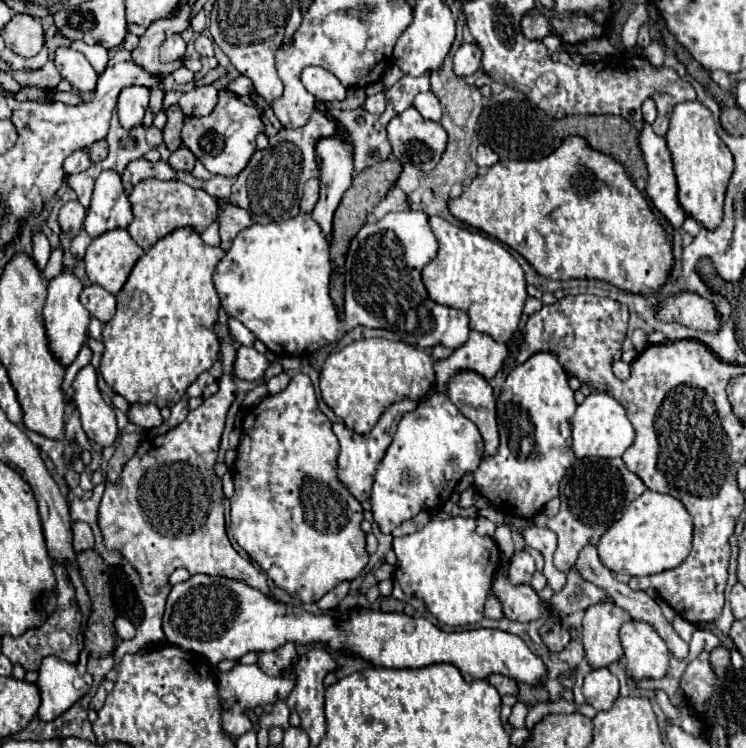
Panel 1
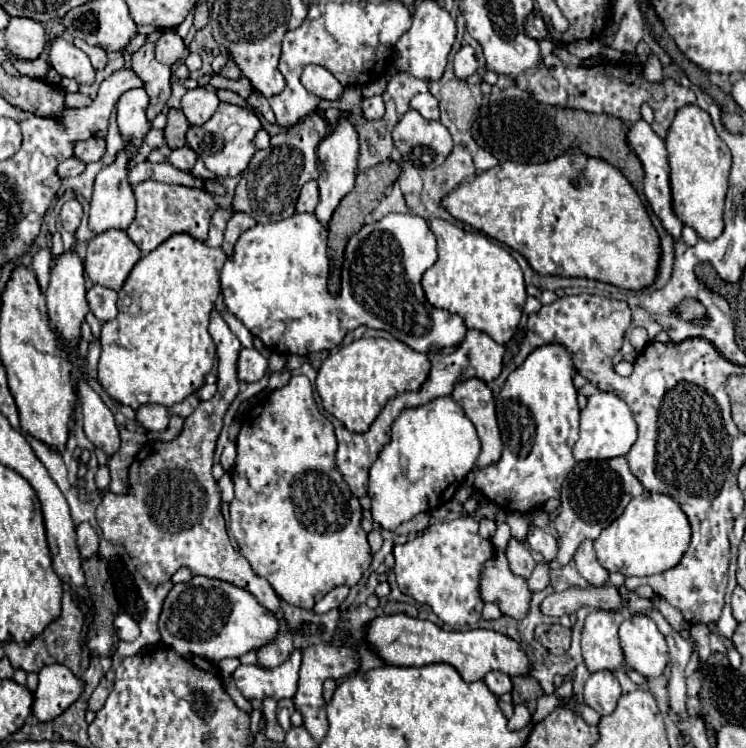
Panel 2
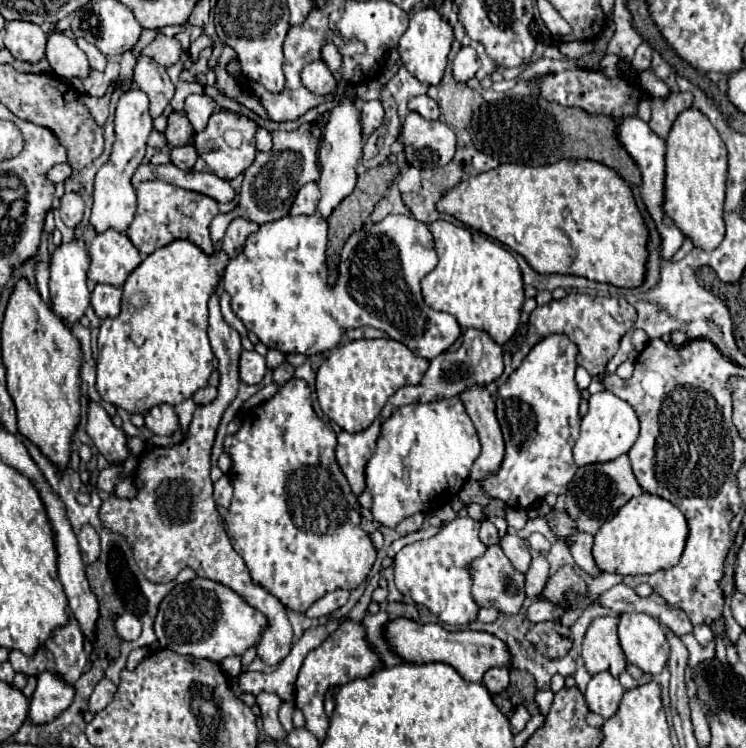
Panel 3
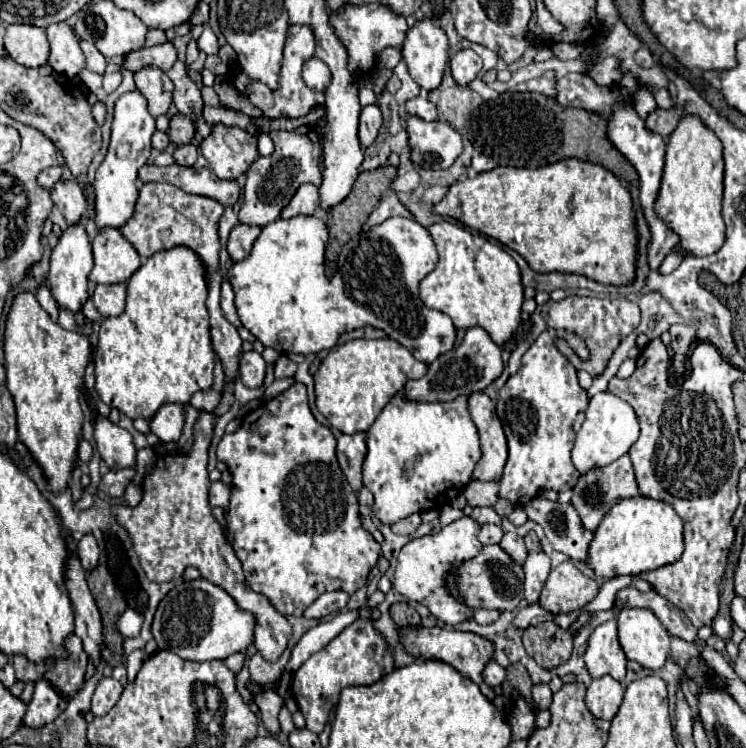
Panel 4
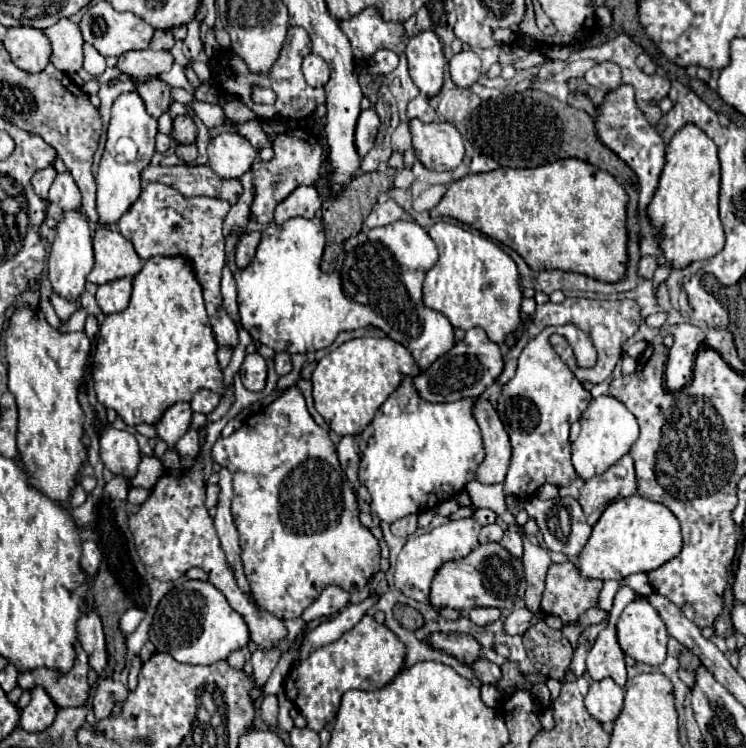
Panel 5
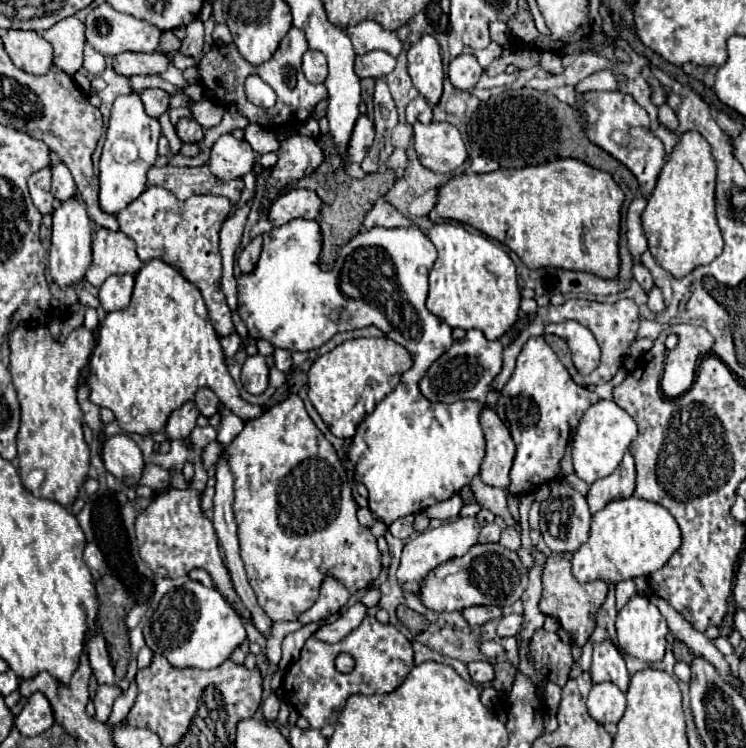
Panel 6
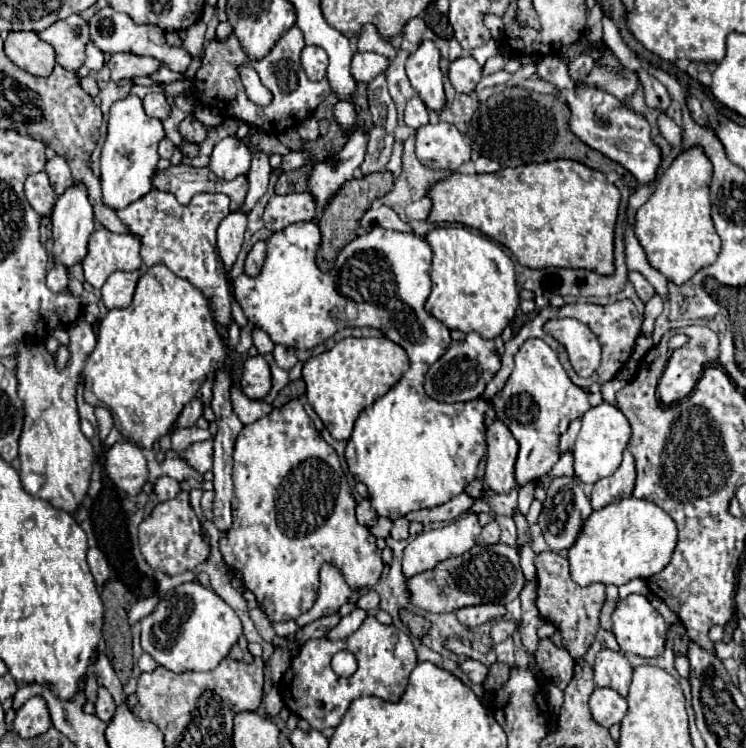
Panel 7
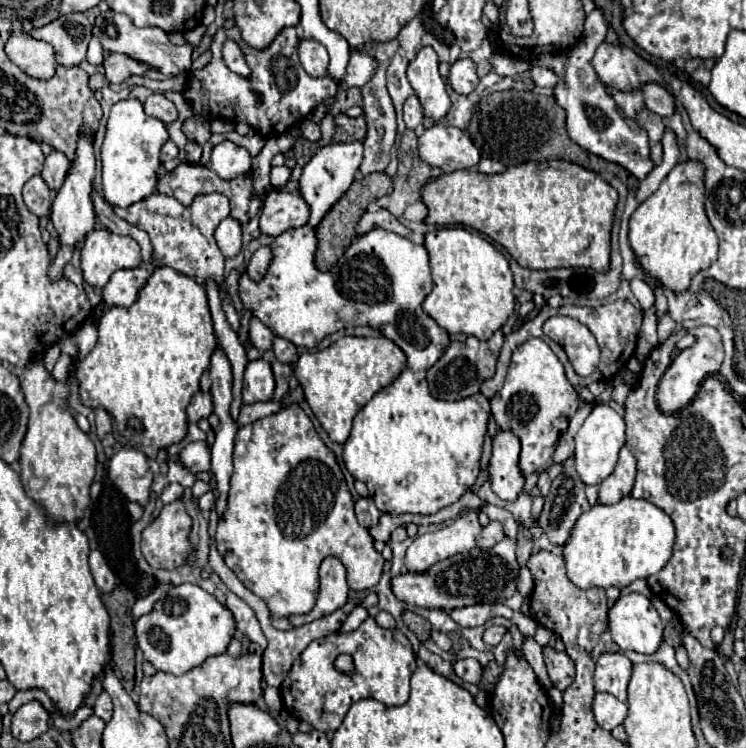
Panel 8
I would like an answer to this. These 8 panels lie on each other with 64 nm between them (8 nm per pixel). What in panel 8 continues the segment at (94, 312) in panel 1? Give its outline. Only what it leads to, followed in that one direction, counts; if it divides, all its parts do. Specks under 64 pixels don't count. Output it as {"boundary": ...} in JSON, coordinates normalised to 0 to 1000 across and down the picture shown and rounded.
{"boundary":[[[177,358],[177,361],[155,361],[145,380],[137,385],[137,401],[145,412],[150,409],[177,409],[185,388],[193,382],[193,374],[198,374],[201,364],[193,358]]]}

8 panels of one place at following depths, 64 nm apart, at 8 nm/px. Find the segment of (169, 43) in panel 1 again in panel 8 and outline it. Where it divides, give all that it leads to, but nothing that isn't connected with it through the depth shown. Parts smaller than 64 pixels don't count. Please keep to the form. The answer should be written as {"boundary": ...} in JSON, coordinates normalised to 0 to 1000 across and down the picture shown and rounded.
{"boundary":[[[145,72],[137,88],[142,91],[142,104],[145,104],[147,112],[161,112],[169,104],[174,104],[177,99],[190,102],[190,99],[196,99],[201,94],[198,86],[185,83],[185,80],[174,78],[174,75],[166,75],[166,72]]]}

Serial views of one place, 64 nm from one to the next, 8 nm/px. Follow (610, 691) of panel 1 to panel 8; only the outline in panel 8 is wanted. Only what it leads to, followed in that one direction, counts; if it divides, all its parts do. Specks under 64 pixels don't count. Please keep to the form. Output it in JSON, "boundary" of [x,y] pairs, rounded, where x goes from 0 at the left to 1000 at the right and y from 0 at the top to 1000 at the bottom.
{"boundary":[[[799,925],[794,949],[802,971],[810,976],[820,976],[823,971],[834,968],[836,957],[842,955],[842,944],[815,925]]]}

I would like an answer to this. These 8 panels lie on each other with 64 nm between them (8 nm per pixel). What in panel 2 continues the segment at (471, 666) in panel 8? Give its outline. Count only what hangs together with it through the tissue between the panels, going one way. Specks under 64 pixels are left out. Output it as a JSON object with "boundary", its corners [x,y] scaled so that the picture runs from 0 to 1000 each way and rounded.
{"boundary":[[[654,898],[649,912],[654,914],[654,920],[665,928],[665,930],[673,930],[678,925],[686,925],[686,909],[681,901],[673,901],[673,898]]]}

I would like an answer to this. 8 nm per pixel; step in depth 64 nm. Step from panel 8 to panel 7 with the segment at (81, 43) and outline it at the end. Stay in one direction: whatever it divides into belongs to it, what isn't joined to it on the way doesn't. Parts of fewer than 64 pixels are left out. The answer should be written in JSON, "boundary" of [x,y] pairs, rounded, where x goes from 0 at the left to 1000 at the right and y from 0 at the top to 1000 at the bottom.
{"boundary":[[[105,19],[72,29],[67,37],[51,43],[54,53],[64,56],[75,67],[75,86],[94,96],[105,96],[113,86],[113,64],[121,53],[118,29]]]}

